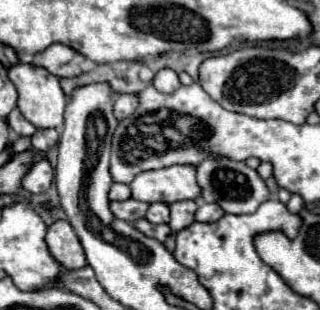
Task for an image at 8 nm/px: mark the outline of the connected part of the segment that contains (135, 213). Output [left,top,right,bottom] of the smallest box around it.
[111,198,149,222]

